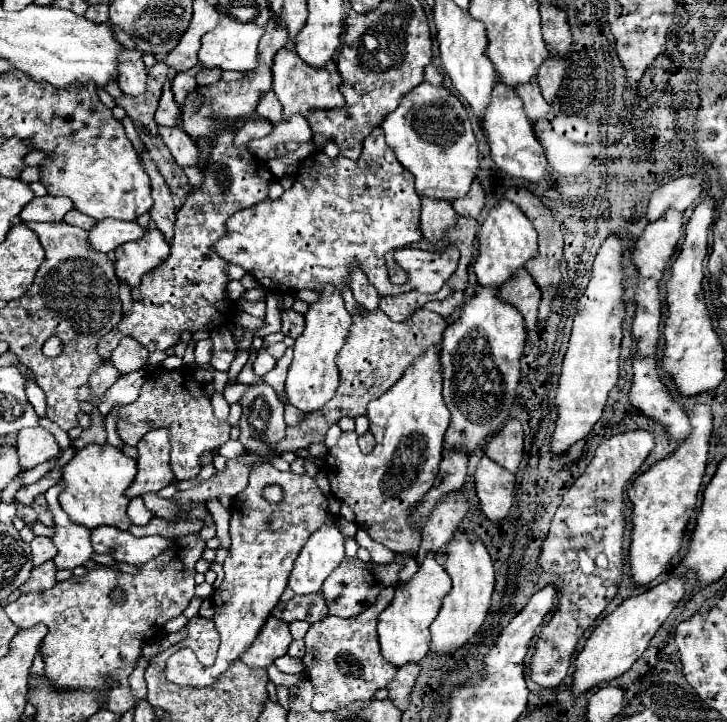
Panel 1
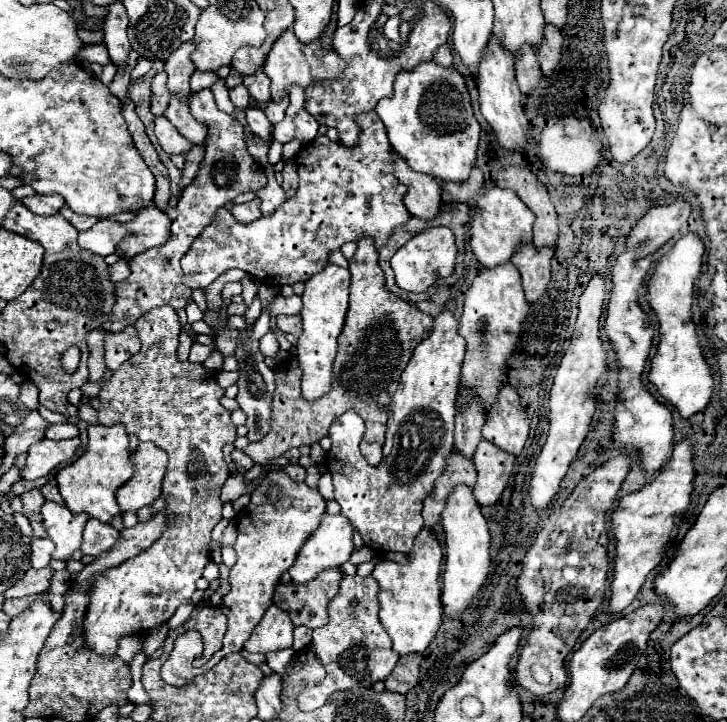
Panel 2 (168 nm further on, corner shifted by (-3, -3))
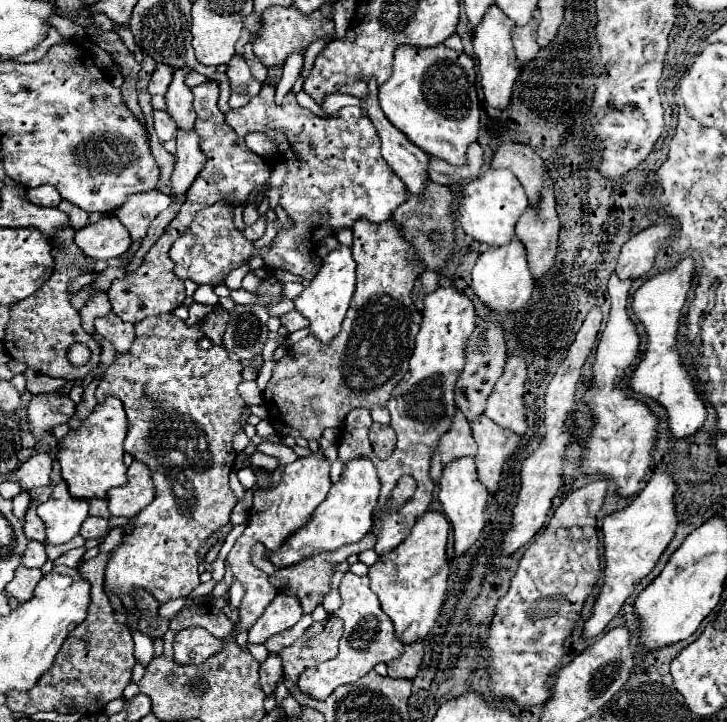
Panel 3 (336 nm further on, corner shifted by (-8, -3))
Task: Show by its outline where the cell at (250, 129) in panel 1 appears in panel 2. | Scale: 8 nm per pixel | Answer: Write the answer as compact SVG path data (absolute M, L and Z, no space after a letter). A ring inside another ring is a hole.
M284 94L278 102L268 102L266 106L264 106L264 114L268 116L268 120L272 122L272 124L278 124L282 118L284 118L284 114L286 114L286 108L288 108L288 94Z

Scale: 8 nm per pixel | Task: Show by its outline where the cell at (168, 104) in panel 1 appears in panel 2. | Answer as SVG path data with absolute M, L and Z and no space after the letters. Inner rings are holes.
M158 72L152 80L152 96L150 96L150 110L154 116L162 116L168 106L170 94L166 88L166 72Z

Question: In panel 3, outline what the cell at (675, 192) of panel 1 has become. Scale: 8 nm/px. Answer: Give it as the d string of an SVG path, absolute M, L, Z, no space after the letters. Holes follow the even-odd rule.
M653 224L645 230L633 234L621 248L617 258L617 276L625 278L639 278L651 270L657 250L669 240L673 234L673 226L667 224Z

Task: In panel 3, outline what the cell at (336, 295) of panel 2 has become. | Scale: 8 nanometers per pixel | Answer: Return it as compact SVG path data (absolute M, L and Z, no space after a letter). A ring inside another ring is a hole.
M339 246L323 258L323 266L317 272L317 276L293 300L295 310L299 310L309 320L309 330L321 344L327 346L327 342L333 342L333 338L341 330L341 322L349 310L353 292L355 292L355 262L353 262L351 250L347 246Z

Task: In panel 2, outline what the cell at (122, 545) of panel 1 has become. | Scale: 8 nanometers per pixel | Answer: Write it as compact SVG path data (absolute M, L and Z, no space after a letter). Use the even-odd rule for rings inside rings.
M88 518L86 528L84 528L84 540L82 540L82 552L84 554L92 554L98 556L102 552L108 552L116 540L118 540L118 532L116 528L112 528L110 524L104 524L96 518Z

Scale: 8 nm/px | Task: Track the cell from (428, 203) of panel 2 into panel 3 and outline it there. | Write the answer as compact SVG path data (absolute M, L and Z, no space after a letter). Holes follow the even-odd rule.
M371 80L369 82L369 96L365 98L365 110L367 110L367 114L369 114L369 118L371 118L371 122L373 122L373 126L377 128L377 132L379 132L379 138L381 138L381 154L383 154L383 158L385 158L385 162L393 168L393 172L405 182L405 186L407 186L407 190L411 192L411 194L421 194L421 192L425 192L425 182L429 182L429 156L421 150L421 148L417 148L417 146L413 146L413 142L409 142L407 138L405 138L405 134L401 134L387 118L385 118L385 114L383 114L383 110L381 110L381 106L379 106L379 102L377 102L377 84Z

